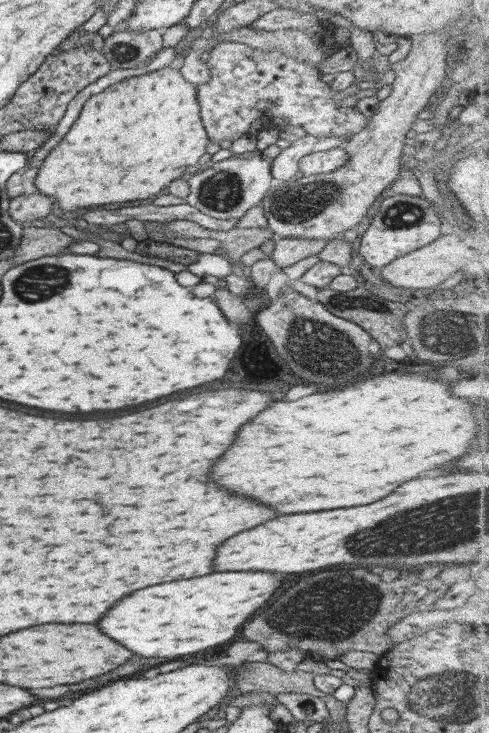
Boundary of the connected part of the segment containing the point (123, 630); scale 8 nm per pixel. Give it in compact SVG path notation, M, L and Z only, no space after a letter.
M213 572L201 578L163 582L121 598L97 626L137 656L187 656L231 640L247 616L269 602L283 582L281 576L269 572Z

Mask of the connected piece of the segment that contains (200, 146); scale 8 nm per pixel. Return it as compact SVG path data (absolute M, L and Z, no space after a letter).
M174 61L159 70L126 78L90 96L65 136L40 162L34 178L38 192L51 198L61 212L73 212L77 208L89 209L160 195L172 180L195 169L208 138L199 116L196 87L179 75L178 67Z

